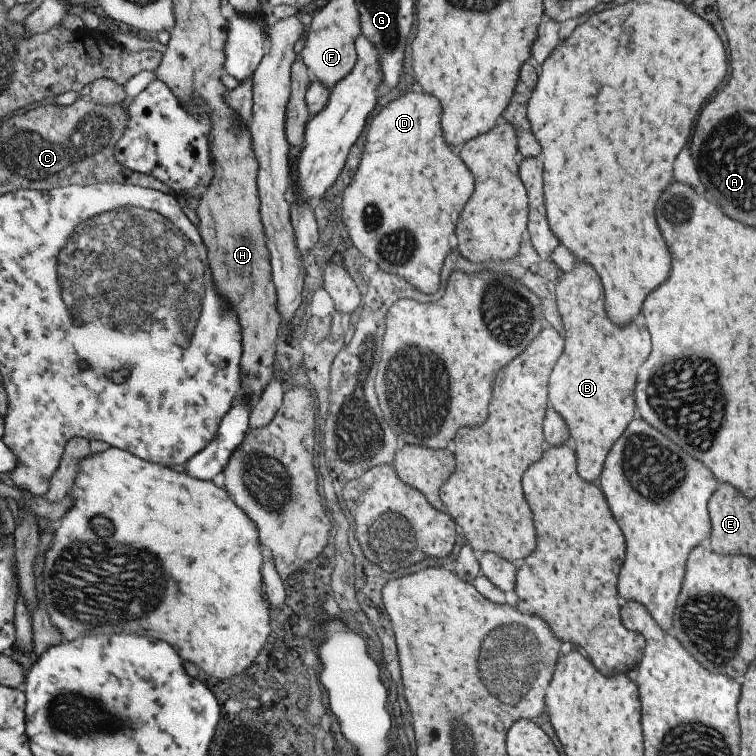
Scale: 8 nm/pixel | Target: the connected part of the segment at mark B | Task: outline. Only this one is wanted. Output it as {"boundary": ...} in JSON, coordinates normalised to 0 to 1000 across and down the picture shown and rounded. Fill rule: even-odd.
{"boundary":[[[761,347],[753,360],[739,364],[734,399],[747,437],[747,452],[726,495],[724,529],[753,566],[766,632],[782,638],[792,630],[808,589],[837,553],[840,492],[858,468],[858,442],[837,426],[829,434],[808,431],[798,410],[795,376],[779,349]]]}

